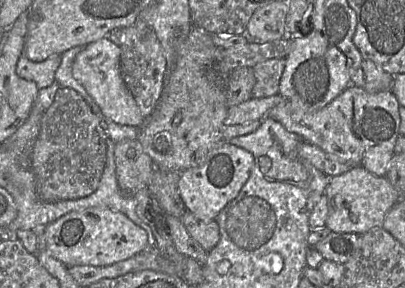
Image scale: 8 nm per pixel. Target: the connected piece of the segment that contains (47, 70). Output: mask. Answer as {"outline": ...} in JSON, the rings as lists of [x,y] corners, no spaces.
{"outline":[[[22,54],[16,66],[16,73],[25,80],[35,82],[39,90],[47,88],[55,82],[55,73],[61,60],[59,55],[41,62],[33,62]]]}

